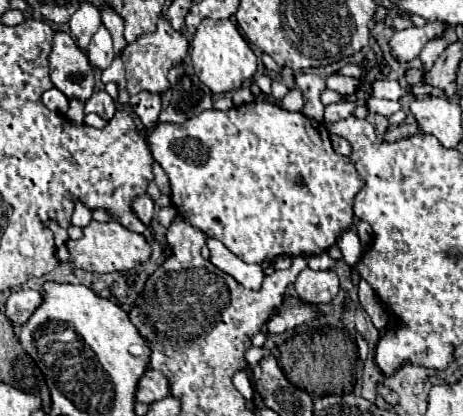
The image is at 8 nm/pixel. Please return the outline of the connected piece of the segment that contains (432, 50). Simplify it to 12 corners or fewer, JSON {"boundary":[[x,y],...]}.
{"boundary":[[433,39],[419,55],[423,71],[447,49],[445,39]]}

